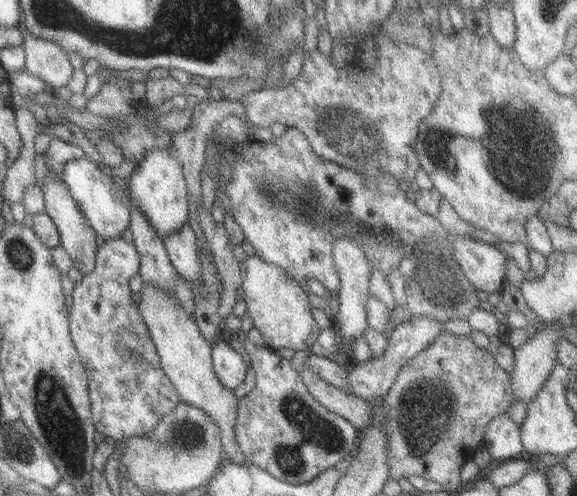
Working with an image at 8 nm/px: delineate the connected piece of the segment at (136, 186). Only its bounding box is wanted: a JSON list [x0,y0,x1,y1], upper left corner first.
[128,149,190,239]

